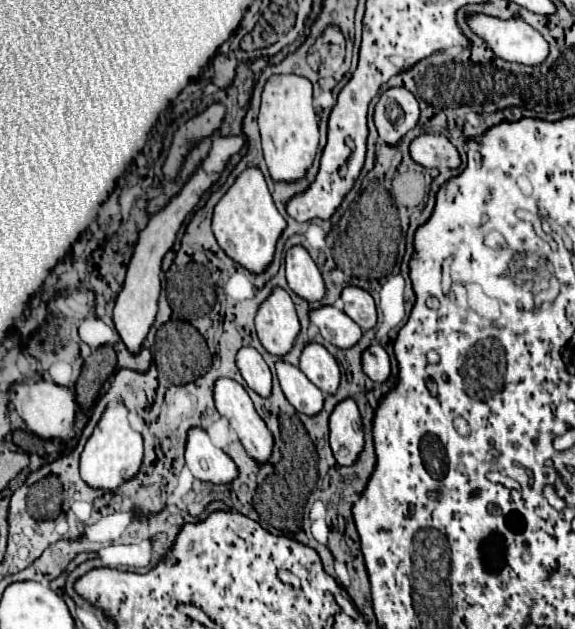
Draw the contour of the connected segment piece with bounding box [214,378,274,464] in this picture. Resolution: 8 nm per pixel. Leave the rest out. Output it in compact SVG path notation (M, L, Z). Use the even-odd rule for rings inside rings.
M230 378L218 380L214 386L214 402L216 410L236 430L246 454L258 464L266 464L272 454L274 438L264 420L254 410L254 404L244 386Z

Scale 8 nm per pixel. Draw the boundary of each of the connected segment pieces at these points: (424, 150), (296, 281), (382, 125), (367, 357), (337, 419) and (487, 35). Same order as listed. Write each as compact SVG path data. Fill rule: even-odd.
M422 134L410 144L410 156L424 168L458 168L462 164L458 150L446 136Z
M294 246L286 254L286 278L292 292L308 302L320 302L324 298L324 280L310 258L310 254L302 246Z
M390 88L380 96L374 112L374 122L384 144L398 144L406 136L406 132L410 132L418 124L418 120L418 100L412 92L406 92L406 88Z
M380 344L370 346L370 348L362 354L362 368L364 368L364 372L366 372L376 384L386 382L388 376L390 376L390 358L388 358L388 352L386 352Z
M352 398L342 400L330 414L330 446L340 466L352 466L364 448L364 428Z
M476 14L468 18L468 24L480 38L484 38L490 44L496 56L502 56L508 62L538 66L550 54L544 36L530 24L526 24L522 18L500 20Z

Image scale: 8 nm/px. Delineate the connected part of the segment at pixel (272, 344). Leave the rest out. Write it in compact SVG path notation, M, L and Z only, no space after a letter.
M276 288L256 314L256 332L260 344L274 356L286 356L300 332L300 320L290 296Z

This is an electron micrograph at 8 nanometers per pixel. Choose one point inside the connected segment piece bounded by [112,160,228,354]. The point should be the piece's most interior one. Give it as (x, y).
(136, 306)

